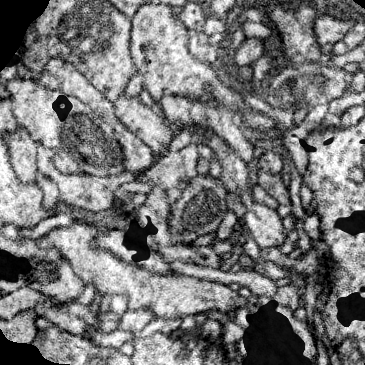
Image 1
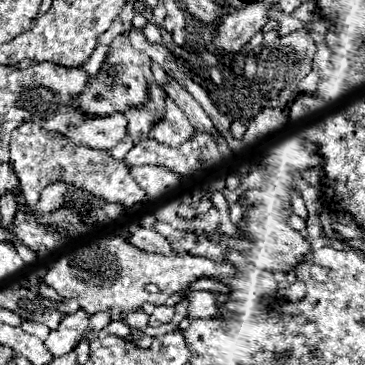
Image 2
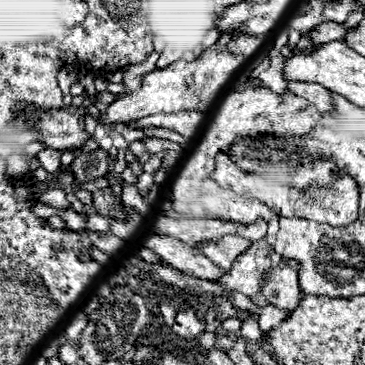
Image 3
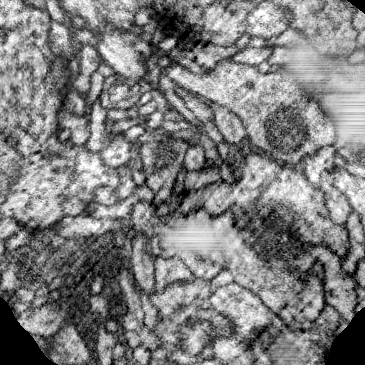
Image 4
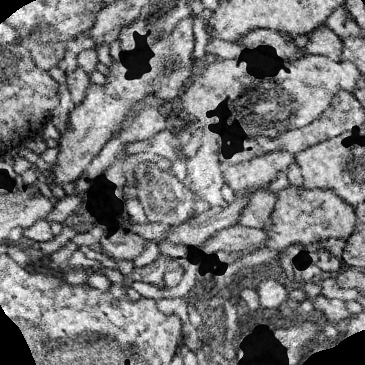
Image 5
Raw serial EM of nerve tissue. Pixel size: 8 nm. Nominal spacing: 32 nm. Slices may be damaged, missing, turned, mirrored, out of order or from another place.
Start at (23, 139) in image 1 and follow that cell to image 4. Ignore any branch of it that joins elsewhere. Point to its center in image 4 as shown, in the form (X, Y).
(338, 204)

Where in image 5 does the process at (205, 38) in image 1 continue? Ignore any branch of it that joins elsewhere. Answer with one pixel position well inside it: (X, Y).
(327, 261)

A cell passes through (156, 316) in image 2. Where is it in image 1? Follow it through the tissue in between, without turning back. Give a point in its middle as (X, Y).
(131, 321)

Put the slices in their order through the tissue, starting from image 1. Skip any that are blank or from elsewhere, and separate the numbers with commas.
1, 5, 3, 4, 2

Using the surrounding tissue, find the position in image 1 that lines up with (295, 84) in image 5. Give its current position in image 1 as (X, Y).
(52, 126)

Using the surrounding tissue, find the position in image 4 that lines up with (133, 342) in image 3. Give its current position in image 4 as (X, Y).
(52, 283)

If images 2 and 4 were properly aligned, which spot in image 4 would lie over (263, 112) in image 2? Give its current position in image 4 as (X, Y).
(77, 239)

